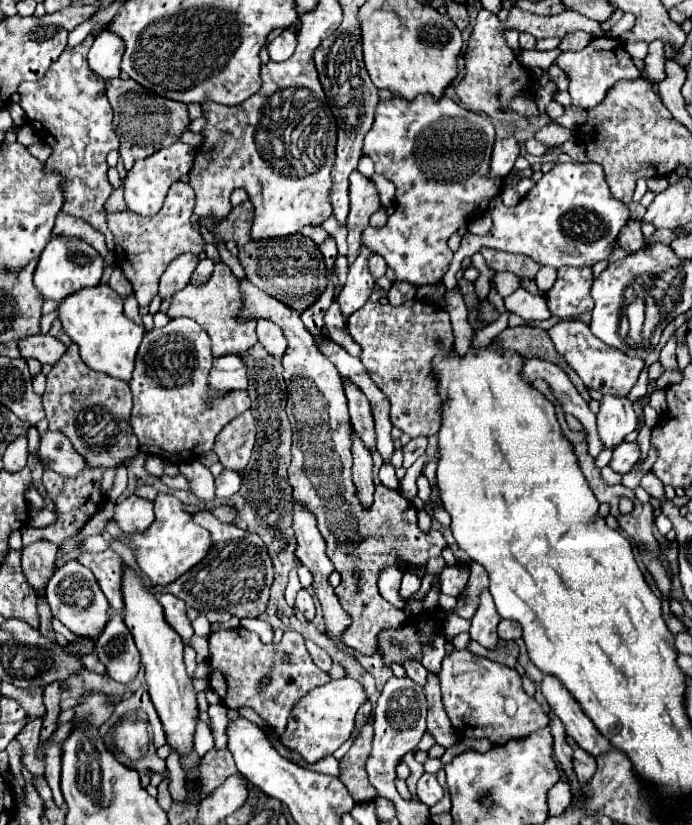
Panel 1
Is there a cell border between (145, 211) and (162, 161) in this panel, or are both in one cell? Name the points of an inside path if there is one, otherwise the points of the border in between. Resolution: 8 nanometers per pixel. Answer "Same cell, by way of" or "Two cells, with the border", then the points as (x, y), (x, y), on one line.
Same cell, by way of (144, 203), (150, 188)

